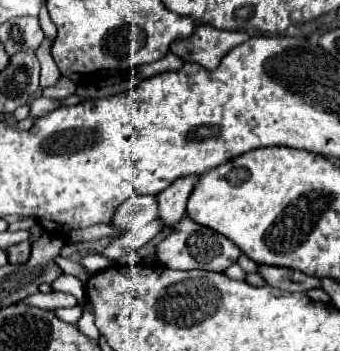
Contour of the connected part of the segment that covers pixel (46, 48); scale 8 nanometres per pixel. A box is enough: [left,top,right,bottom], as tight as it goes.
[37,36,59,88]

